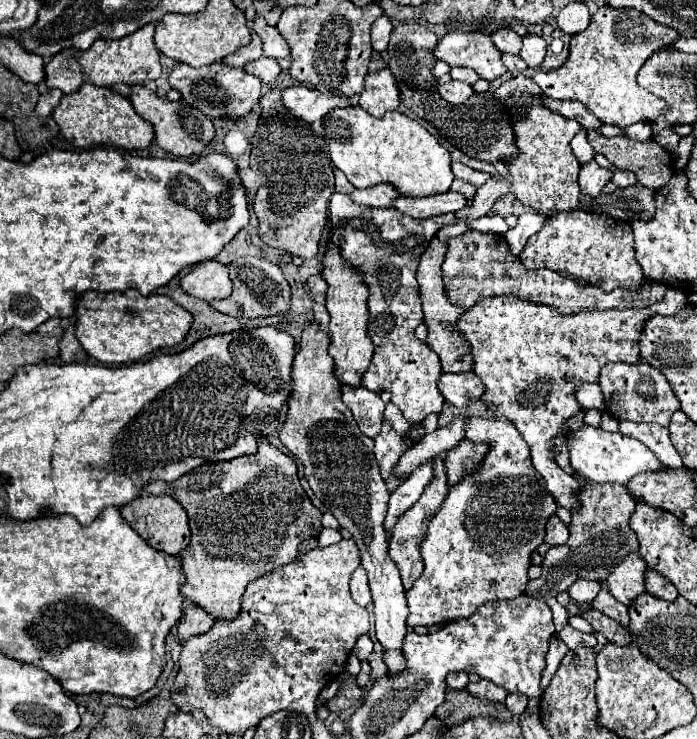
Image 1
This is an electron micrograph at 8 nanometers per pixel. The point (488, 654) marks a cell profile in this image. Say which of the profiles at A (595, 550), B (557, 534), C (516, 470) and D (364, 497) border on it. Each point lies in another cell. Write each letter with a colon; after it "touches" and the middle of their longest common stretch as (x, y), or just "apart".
A: touches (547, 605)
B: apart
C: touches (484, 603)
D: touches (401, 650)

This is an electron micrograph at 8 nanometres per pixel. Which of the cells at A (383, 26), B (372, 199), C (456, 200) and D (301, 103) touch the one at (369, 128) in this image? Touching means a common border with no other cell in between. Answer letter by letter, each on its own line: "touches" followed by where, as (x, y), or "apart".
A: apart
B: touches (369, 186)
C: touches (424, 196)
D: touches (333, 109)

